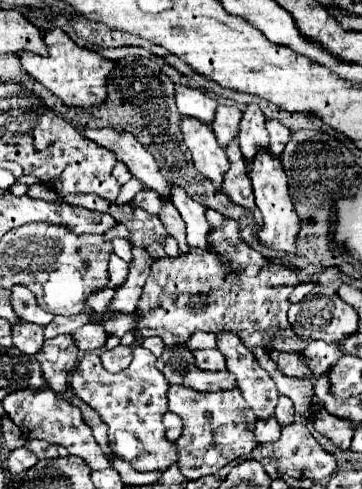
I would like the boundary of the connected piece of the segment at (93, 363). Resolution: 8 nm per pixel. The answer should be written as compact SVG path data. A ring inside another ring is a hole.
M133 347L133 361L121 373L109 373L101 365L97 353L85 353L83 361L71 375L73 393L89 403L109 427L109 447L123 461L139 471L167 471L177 463L177 445L167 441L163 429L163 415L167 411L165 377L155 367L155 355L143 347Z

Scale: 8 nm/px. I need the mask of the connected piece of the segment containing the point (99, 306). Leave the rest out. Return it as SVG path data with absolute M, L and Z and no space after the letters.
M107 287L107 289L101 289L97 293L93 293L89 297L89 305L95 309L97 315L105 315L109 311L109 303L113 299L113 291Z

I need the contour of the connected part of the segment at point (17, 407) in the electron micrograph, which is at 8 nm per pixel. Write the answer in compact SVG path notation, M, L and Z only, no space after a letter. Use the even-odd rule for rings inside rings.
M21 389L9 393L1 401L3 409L11 417L11 421L25 433L27 439L43 439L53 445L63 445L71 455L77 455L89 463L91 469L105 469L109 467L109 461L105 459L101 447L97 447L97 441L93 439L93 433L81 419L81 411L73 407L63 397L55 395L51 389Z

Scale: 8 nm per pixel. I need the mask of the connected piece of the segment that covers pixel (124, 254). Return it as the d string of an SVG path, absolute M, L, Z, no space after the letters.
M113 239L111 241L113 243L113 249L115 249L115 253L125 261L125 263L131 263L133 261L133 257L131 257L131 245L127 243L127 241L121 241L121 239Z

